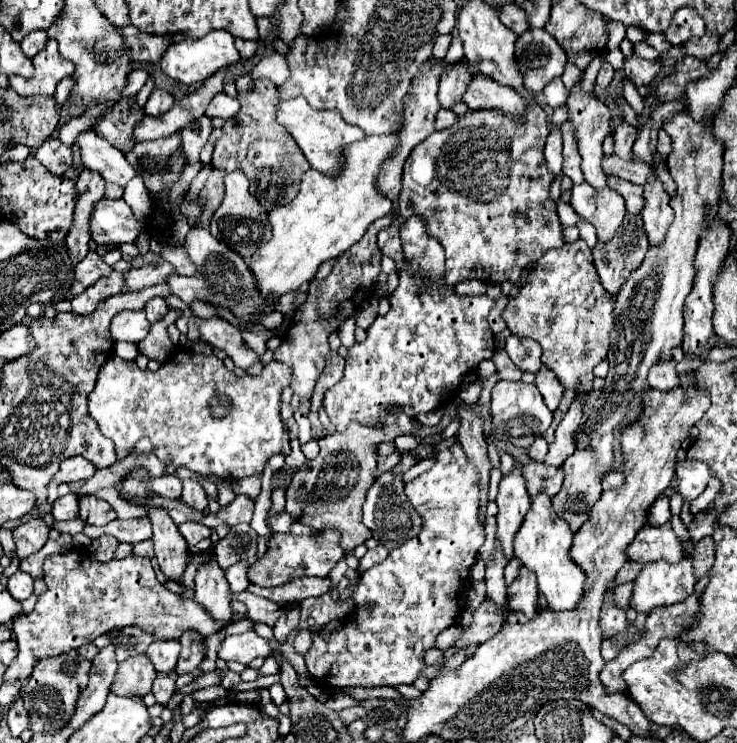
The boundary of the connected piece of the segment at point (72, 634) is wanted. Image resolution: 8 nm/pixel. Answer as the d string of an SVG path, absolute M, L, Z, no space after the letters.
M75 549L69 553L53 553L45 559L43 579L47 591L39 595L35 609L13 621L13 635L19 643L19 653L7 667L5 681L27 679L37 659L79 649L81 645L91 643L97 635L115 627L137 625L155 633L157 639L169 639L171 629L181 635L195 629L197 633L211 637L223 627L215 625L215 621L211 621L211 617L203 613L203 607L195 605L193 599L187 601L159 583L147 557L129 555L125 559L111 559L109 563L93 563L87 553Z

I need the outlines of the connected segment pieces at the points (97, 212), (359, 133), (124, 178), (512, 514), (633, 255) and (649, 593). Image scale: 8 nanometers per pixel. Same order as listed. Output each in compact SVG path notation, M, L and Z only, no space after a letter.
M101 199L91 215L91 239L99 245L135 243L143 223L133 215L131 207L123 201Z
M295 97L295 99L281 99L277 107L277 121L287 129L287 133L295 139L299 149L303 151L309 165L321 173L339 173L339 157L343 151L343 145L349 145L357 139L363 139L363 129L349 125L343 121L339 111L319 111L313 109L307 99Z
M83 131L77 137L77 145L83 153L83 165L97 171L105 181L125 187L137 175L137 171L127 163L125 155L107 141L99 139L93 131Z
M515 461L515 467L503 475L499 483L497 495L497 543L505 555L505 559L513 559L513 539L517 529L521 527L525 513L531 507L531 497L525 487L523 465Z
M627 215L623 227L617 229L615 237L607 243L597 243L593 249L599 279L603 287L611 291L611 295L617 295L623 281L633 269L639 267L649 249L643 225L637 221L637 215Z
M683 557L679 563L655 561L647 563L635 577L633 597L629 601L637 613L651 613L655 607L685 601L695 591L693 559Z

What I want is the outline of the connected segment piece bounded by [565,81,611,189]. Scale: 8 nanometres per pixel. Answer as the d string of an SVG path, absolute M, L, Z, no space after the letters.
M577 81L573 87L571 87L571 93L569 93L569 99L567 99L567 109L569 109L569 123L575 131L575 139L577 139L577 147L579 147L579 153L583 157L583 163L581 163L581 171L585 175L585 181L597 189L603 189L607 187L607 181L605 181L605 173L601 169L601 161L603 161L603 139L611 133L611 115L609 115L609 107L599 101L593 93L587 93L583 91L581 87L583 81Z

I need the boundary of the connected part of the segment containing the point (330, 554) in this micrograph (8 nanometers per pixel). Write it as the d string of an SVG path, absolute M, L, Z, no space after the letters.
M323 529L317 535L291 535L291 533L273 533L269 539L269 549L261 557L249 565L247 577L253 585L259 587L277 587L293 577L313 575L313 577L329 577L329 571L343 559L345 551L341 547L341 533L339 529Z

